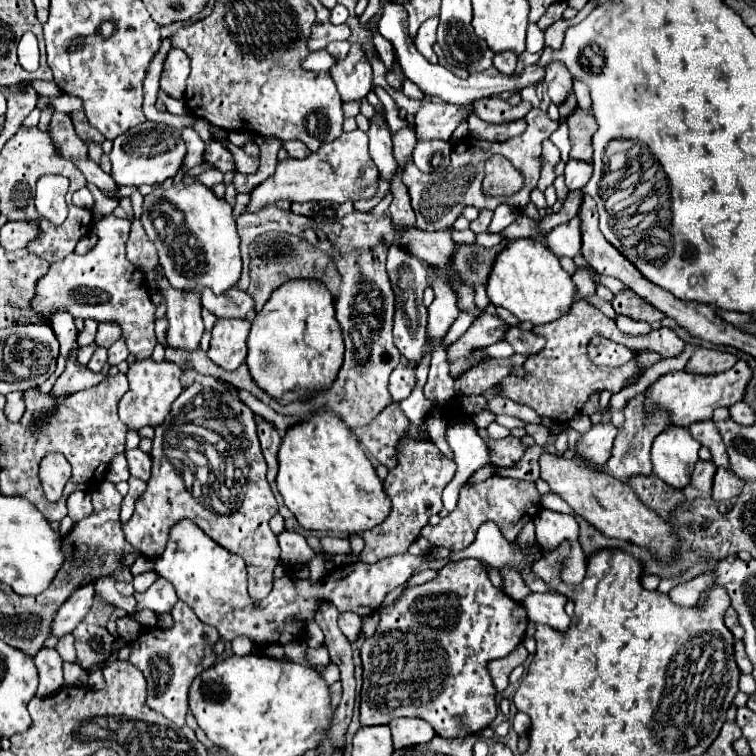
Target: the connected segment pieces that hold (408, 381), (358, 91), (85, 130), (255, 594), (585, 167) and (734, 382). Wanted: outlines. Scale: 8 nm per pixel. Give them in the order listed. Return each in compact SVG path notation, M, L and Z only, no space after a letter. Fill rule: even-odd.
M398 364L394 368L394 372L390 374L390 394L392 394L392 400L394 402L400 402L402 398L406 398L410 394L414 386L414 372L408 372L408 376L404 374L404 364Z
M352 44L348 56L330 68L344 102L362 100L372 90L372 68L360 44Z
M80 110L80 112L72 112L70 116L72 116L72 122L74 122L74 128L76 128L78 136L80 136L84 142L86 142L86 140L94 140L94 142L98 142L98 144L104 142L104 136L86 122L86 116L84 116L82 110Z
M198 374L194 384L184 388L184 392L174 400L172 410L166 416L164 424L156 428L150 456L152 456L152 464L154 464L152 478L148 480L146 492L136 500L132 518L124 526L126 540L136 550L140 550L144 556L158 558L166 548L170 526L182 518L190 518L190 520L194 520L196 526L200 526L204 530L204 534L208 534L222 548L244 558L246 568L248 568L248 592L250 592L252 600L256 600L256 602L264 600L272 590L272 574L280 562L280 546L278 546L276 534L268 526L270 518L278 512L278 504L270 490L270 484L266 482L266 460L262 456L260 442L256 436L254 412L240 400L238 390L228 382L216 380L214 376ZM202 422L206 422L206 426L210 426L212 430L222 432L222 438L226 438L226 444L220 444L220 470L214 470L208 466L202 466L202 468L196 466L186 454L188 448L184 448L184 444L182 444L182 440L188 438L188 432L182 426L184 424L202 424Z
M568 160L566 164L566 186L570 190L582 190L592 176L592 164L584 160Z
M738 360L730 370L714 374L714 376L694 376L684 370L670 372L666 376L660 376L650 388L648 388L648 404L662 404L672 414L672 424L676 426L690 426L698 420L712 418L712 412L720 406L732 406L740 400L744 400L746 386L752 380L752 368L746 360Z

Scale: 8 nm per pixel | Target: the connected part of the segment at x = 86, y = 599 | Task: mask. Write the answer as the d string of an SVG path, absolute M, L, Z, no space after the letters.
M86 584L82 588L78 588L68 600L66 604L62 604L62 608L58 610L54 624L52 624L52 634L54 636L64 636L68 632L72 632L82 618L88 614L90 606L94 600L94 586Z

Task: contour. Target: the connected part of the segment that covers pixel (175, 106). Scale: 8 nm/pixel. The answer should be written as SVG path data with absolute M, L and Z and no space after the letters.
M158 90L158 98L164 100L166 110L172 114L186 114L188 112L188 108L184 106L184 100L174 100L172 96L166 96L166 92L162 92L162 90Z

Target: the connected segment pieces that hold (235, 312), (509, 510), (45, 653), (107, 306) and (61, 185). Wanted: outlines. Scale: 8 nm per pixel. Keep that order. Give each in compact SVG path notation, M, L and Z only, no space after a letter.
M236 286L226 290L222 296L210 292L210 288L204 288L202 306L218 318L244 318L254 308L254 300Z
M496 474L478 486L462 488L456 510L452 510L446 518L442 518L440 524L424 526L422 536L436 546L444 546L452 552L460 552L472 544L476 530L480 528L482 522L486 520L496 522L508 540L516 540L524 524L532 522L534 516L538 516L538 512L540 512L540 492L536 488L536 482L516 480L516 478Z
M40 648L36 654L36 666L40 672L40 686L36 696L44 698L48 694L54 694L64 686L62 678L62 658L56 652L56 648Z
M110 214L110 216L95 222L93 232L98 236L98 244L94 246L94 250L90 250L84 256L72 254L60 262L50 264L50 270L46 272L46 276L42 276L42 280L38 280L36 294L34 294L34 304L38 304L38 316L42 316L46 322L50 322L54 312L62 310L62 312L70 312L74 318L84 318L84 320L92 318L96 322L118 322L122 326L124 336L126 336L128 350L138 360L148 358L148 356L152 356L152 350L156 346L156 336L154 336L154 310L156 308L150 302L150 294L144 286L142 272L138 268L134 268L134 264L126 258L124 244L128 240L130 222Z
M42 176L38 180L38 184L36 184L36 210L38 210L38 214L42 218L46 218L54 226L62 224L64 218L66 218L66 214L68 214L66 200L64 200L66 192L68 192L68 180L62 178L62 176Z

